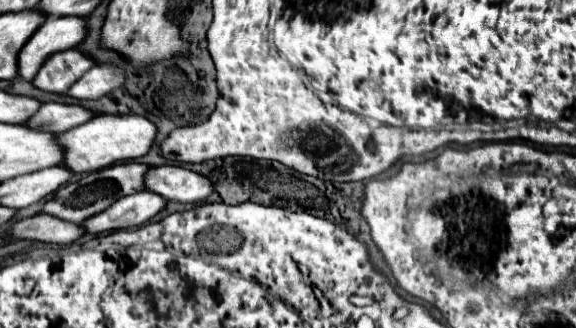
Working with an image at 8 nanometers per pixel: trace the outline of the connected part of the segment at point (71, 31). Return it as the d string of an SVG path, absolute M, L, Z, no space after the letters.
M75 16L47 18L33 36L23 44L17 56L19 78L31 82L37 76L37 68L55 52L73 48L85 36L85 22Z

